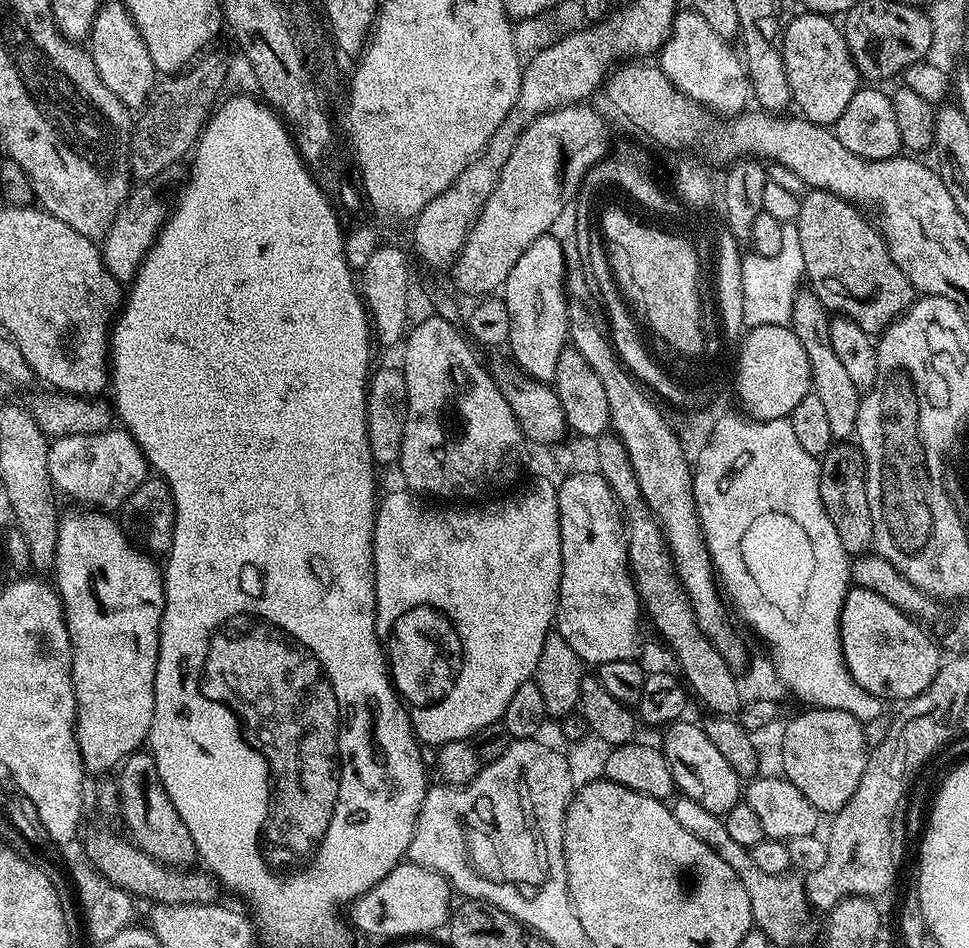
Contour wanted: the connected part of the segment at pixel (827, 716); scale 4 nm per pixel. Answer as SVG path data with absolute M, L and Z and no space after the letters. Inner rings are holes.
M809 707L808 712L800 712L784 728L784 741L780 744L780 764L782 775L789 780L802 794L806 794L806 802L810 802L822 814L835 814L854 798L854 790L858 790L858 781L862 778L862 770L866 770L866 762L870 746L864 741L864 726L854 714L846 714L846 710L833 708Z

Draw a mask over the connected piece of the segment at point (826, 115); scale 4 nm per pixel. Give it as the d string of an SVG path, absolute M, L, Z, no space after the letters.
M805 11L801 14L793 15L788 23L788 29L784 32L784 49L782 58L786 66L786 82L790 82L792 91L792 103L795 111L803 119L814 122L821 126L835 125L838 118L842 118L842 110L854 98L856 89L861 87L862 77L860 71L856 69L856 63L852 61L850 50L844 41L843 31L839 27L832 25L833 21L827 16L820 15L819 12Z

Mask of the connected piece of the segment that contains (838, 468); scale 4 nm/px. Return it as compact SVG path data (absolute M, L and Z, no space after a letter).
M836 442L824 453L820 460L820 497L846 551L849 554L867 553L873 547L874 526L866 498L866 462L855 443Z

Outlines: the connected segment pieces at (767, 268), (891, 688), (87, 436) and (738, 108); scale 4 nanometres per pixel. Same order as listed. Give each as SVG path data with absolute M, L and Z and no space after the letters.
M785 222L782 226L782 250L773 256L745 255L741 262L742 314L748 328L758 326L788 326L792 322L794 298L801 291L805 279L802 262L802 242L798 238L795 222Z
M849 587L840 611L840 641L844 661L858 686L889 701L905 702L922 694L938 674L942 654L917 621L898 610L882 594Z
M111 426L98 433L78 433L53 439L48 445L49 450L49 477L52 487L62 497L69 496L77 500L77 505L87 506L92 510L119 509L124 502L134 494L134 490L142 485L150 476L150 465L144 456L144 451L138 442L123 427Z
M684 11L676 13L672 33L658 53L658 67L664 71L666 78L670 78L675 88L686 94L686 98L709 113L717 112L720 118L740 115L750 104L748 72L741 53L735 47L732 49L725 37L716 34L700 13Z

